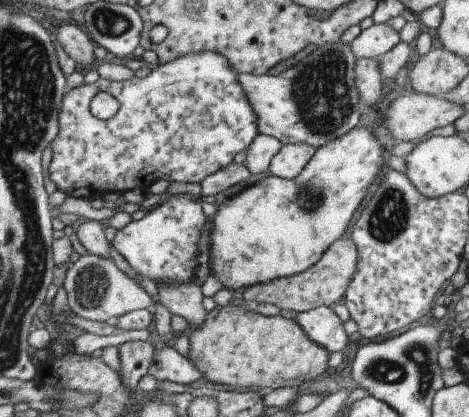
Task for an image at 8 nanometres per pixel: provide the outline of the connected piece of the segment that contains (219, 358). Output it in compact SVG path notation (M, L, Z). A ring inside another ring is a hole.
M225 305L215 306L205 314L201 325L193 328L188 336L186 358L195 366L200 375L211 383L247 389L247 387L265 387L277 389L298 387L308 384L327 366L329 354L322 347L314 344L295 320L285 319L279 314L274 317L263 317L254 311L252 306Z

